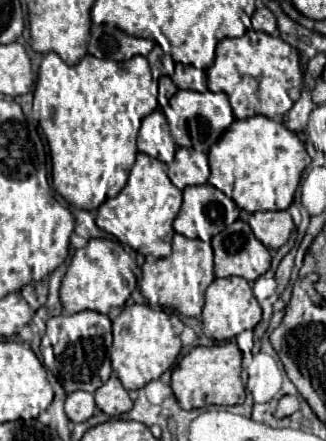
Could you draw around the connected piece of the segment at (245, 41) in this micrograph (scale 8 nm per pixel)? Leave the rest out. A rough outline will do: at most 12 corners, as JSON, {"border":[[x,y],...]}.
{"border":[[249,29],[217,43],[209,91],[237,119],[281,119],[303,91],[299,53]]}

